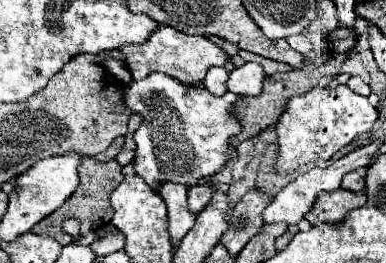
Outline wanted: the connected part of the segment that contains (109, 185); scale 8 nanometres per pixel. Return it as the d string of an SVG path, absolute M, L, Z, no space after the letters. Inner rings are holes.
M85 158L77 170L79 170L79 186L77 186L77 190L69 196L69 200L61 208L57 208L51 216L43 218L39 224L35 224L31 228L31 232L47 234L47 236L55 238L63 246L65 246L65 232L61 232L61 222L65 218L77 218L81 222L81 234L87 234L91 230L99 230L99 228L103 228L103 226L107 226L111 222L113 212L111 212L111 206L109 206L109 194L123 182L121 166L115 160L97 162L95 158Z

